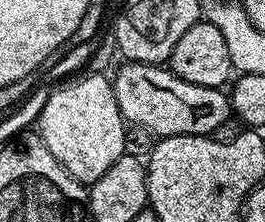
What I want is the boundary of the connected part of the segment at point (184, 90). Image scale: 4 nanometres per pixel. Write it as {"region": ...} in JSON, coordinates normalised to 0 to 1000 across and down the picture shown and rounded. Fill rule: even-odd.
{"region":[[[517,275],[457,288],[438,347],[419,351],[423,405],[453,486],[453,514],[472,550],[517,586],[570,604],[577,622],[608,617],[777,617],[811,604],[811,581],[830,581],[857,554],[860,527],[879,523],[875,459],[864,423],[842,396],[796,401],[762,392],[747,374],[702,374],[645,306],[619,293],[540,293]]]}

